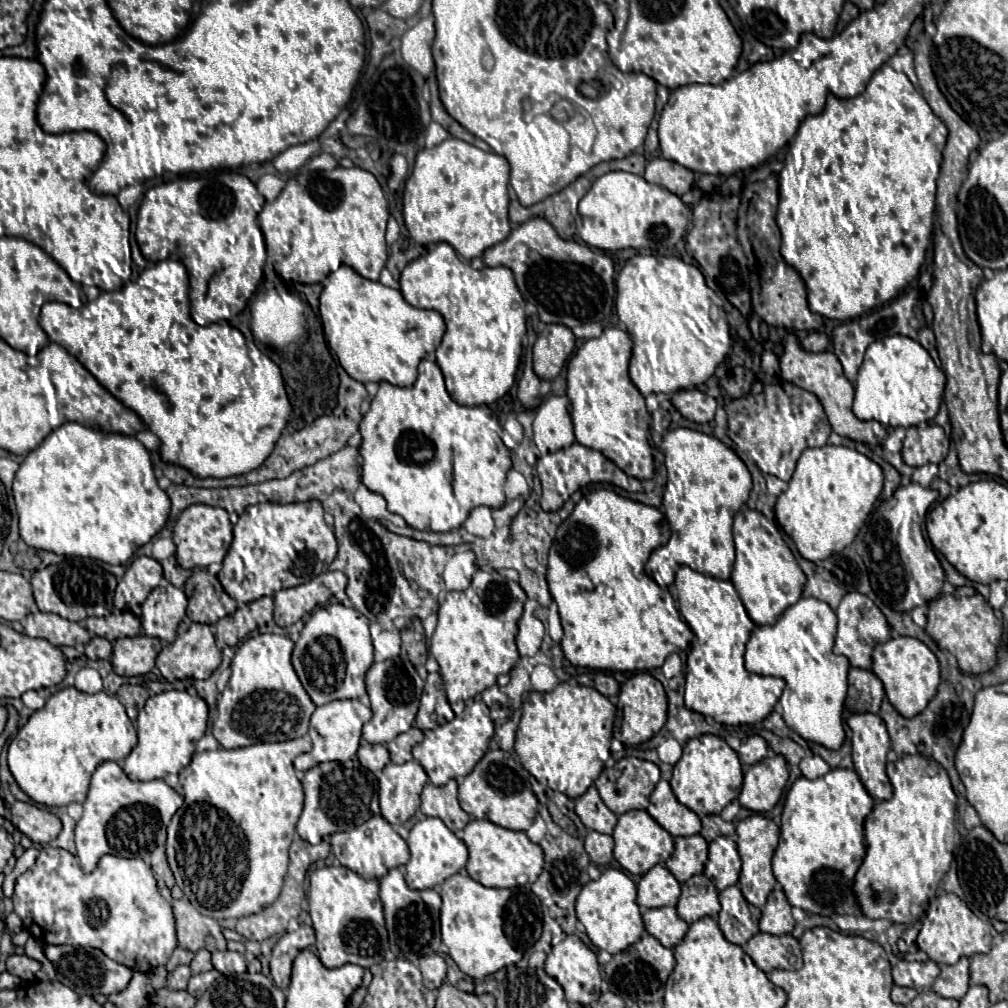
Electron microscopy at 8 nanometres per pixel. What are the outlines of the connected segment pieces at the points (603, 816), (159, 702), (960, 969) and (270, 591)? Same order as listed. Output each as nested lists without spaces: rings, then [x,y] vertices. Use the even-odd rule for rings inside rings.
[[[590,787],[574,803],[576,803],[574,811],[582,819],[586,829],[592,829],[592,831],[598,831],[598,833],[612,833],[618,817],[604,805],[596,787]]]
[[[164,691],[154,697],[150,697],[144,705],[144,709],[138,713],[138,745],[132,749],[132,753],[124,761],[124,773],[132,781],[152,781],[152,779],[164,779],[166,775],[178,774],[192,759],[196,751],[196,743],[204,735],[208,727],[208,705],[198,695],[190,695],[188,691]]]
[[[962,957],[954,965],[942,965],[940,977],[934,981],[932,991],[946,999],[962,999],[970,987],[968,959]]]
[[[320,501],[306,503],[258,503],[248,507],[238,523],[233,526],[233,541],[222,561],[222,571],[218,579],[224,591],[236,599],[237,607],[248,605],[240,601],[246,591],[242,587],[244,565],[252,579],[259,581],[259,599],[268,596],[273,598],[274,592],[284,587],[302,585],[316,575],[324,573],[336,557],[336,537],[332,527],[324,521],[324,511]],[[244,561],[244,563],[242,563]]]

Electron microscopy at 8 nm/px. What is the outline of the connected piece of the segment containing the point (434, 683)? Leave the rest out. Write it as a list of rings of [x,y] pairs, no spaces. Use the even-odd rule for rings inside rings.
[[[430,673],[426,679],[426,685],[424,685],[416,723],[418,723],[418,727],[426,725],[426,729],[434,729],[434,727],[438,727],[450,719],[454,719],[454,712],[446,701],[446,693],[442,679],[440,679],[440,673]],[[422,709],[426,711],[424,717],[420,717]]]

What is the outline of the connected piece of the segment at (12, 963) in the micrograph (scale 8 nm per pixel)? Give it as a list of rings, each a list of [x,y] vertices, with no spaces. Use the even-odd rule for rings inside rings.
[[[10,955],[6,959],[6,969],[10,975],[20,977],[22,981],[32,981],[40,971],[40,963],[26,957],[26,955]]]

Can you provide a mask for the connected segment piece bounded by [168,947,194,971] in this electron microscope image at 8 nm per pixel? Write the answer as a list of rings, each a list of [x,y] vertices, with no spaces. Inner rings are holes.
[[[176,947],[172,957],[168,959],[168,971],[174,971],[176,965],[182,965],[182,963],[190,963],[194,959],[194,953],[188,951],[188,949],[182,949],[182,947]]]

